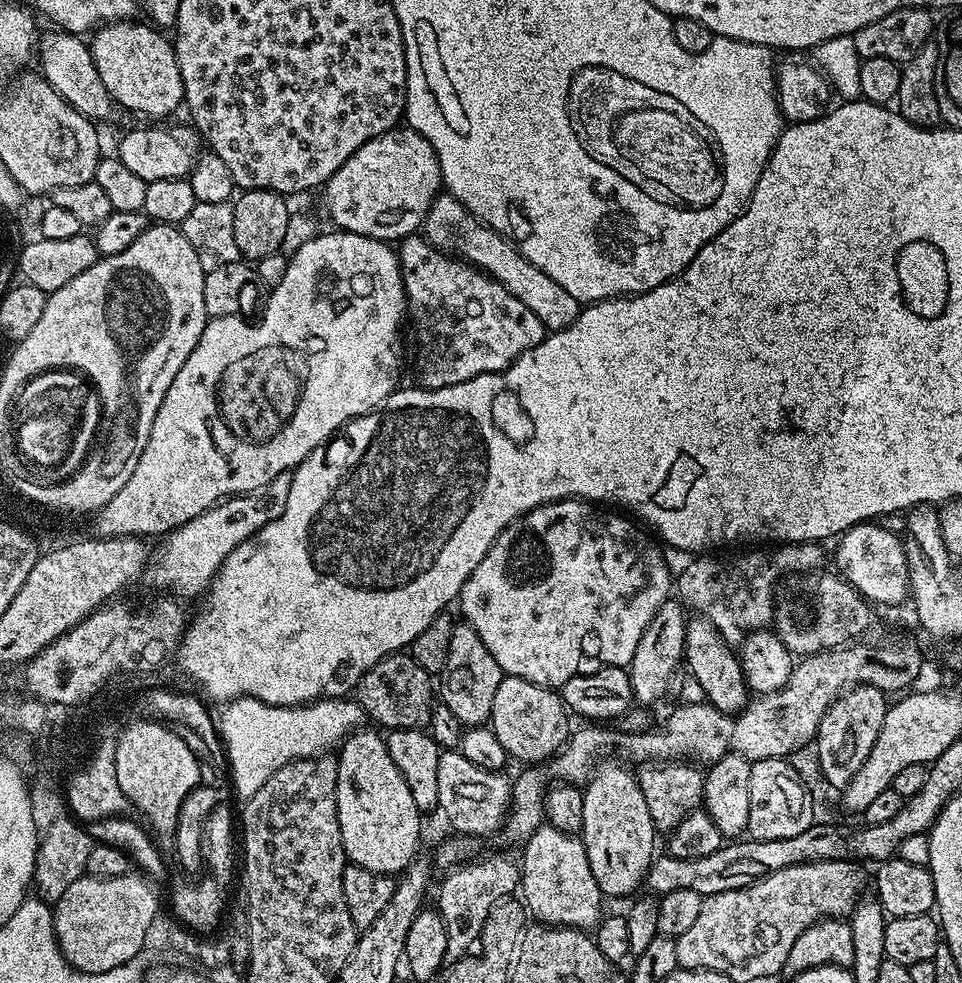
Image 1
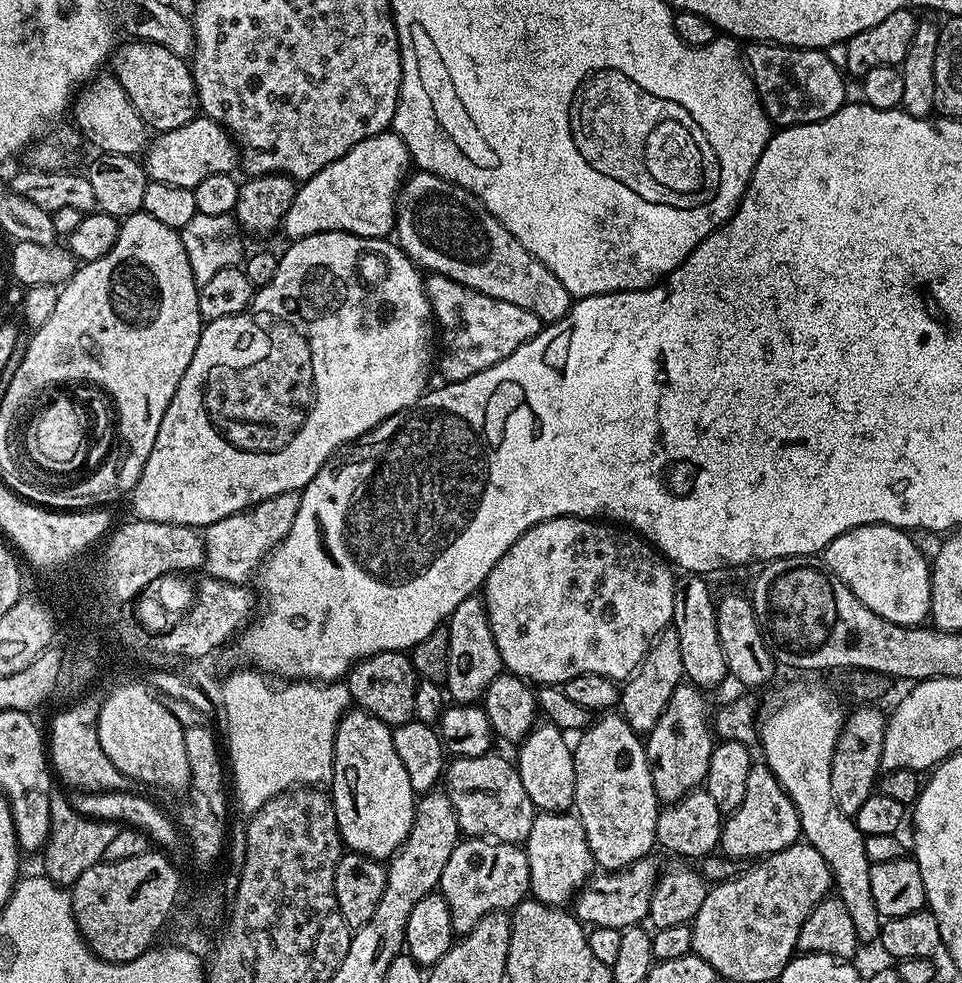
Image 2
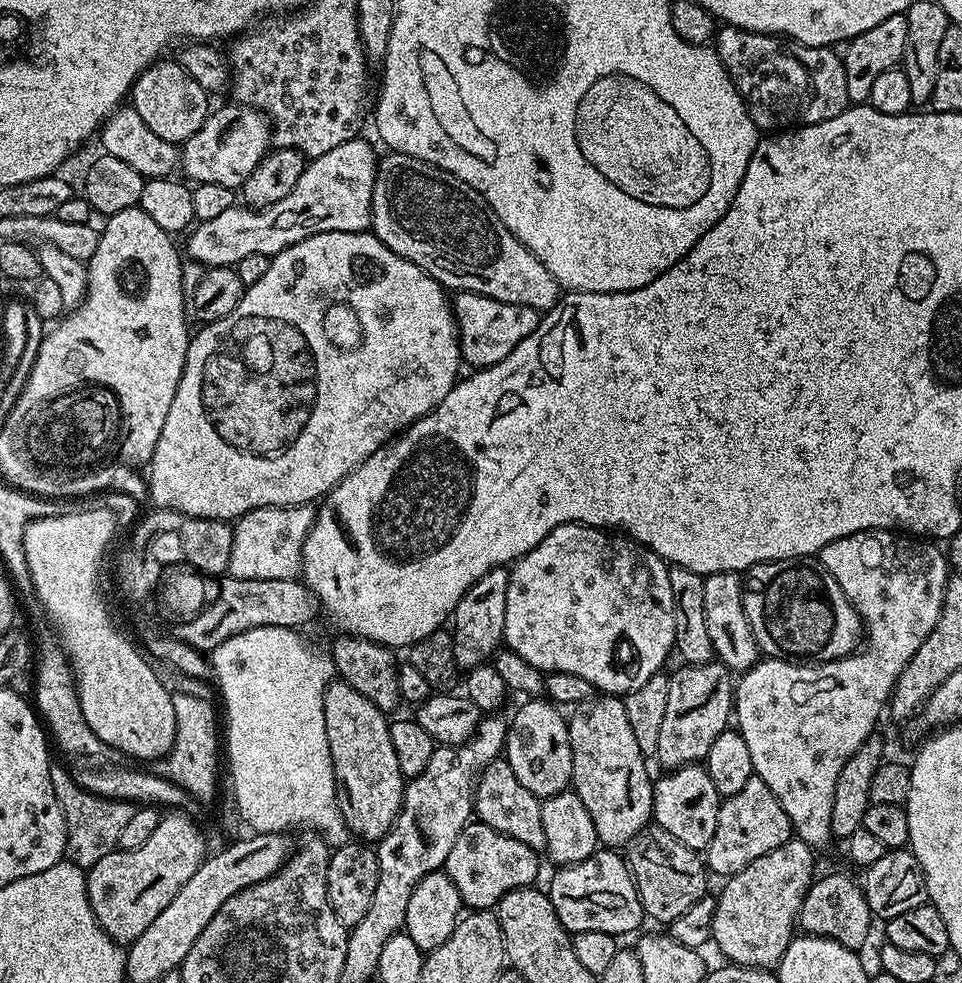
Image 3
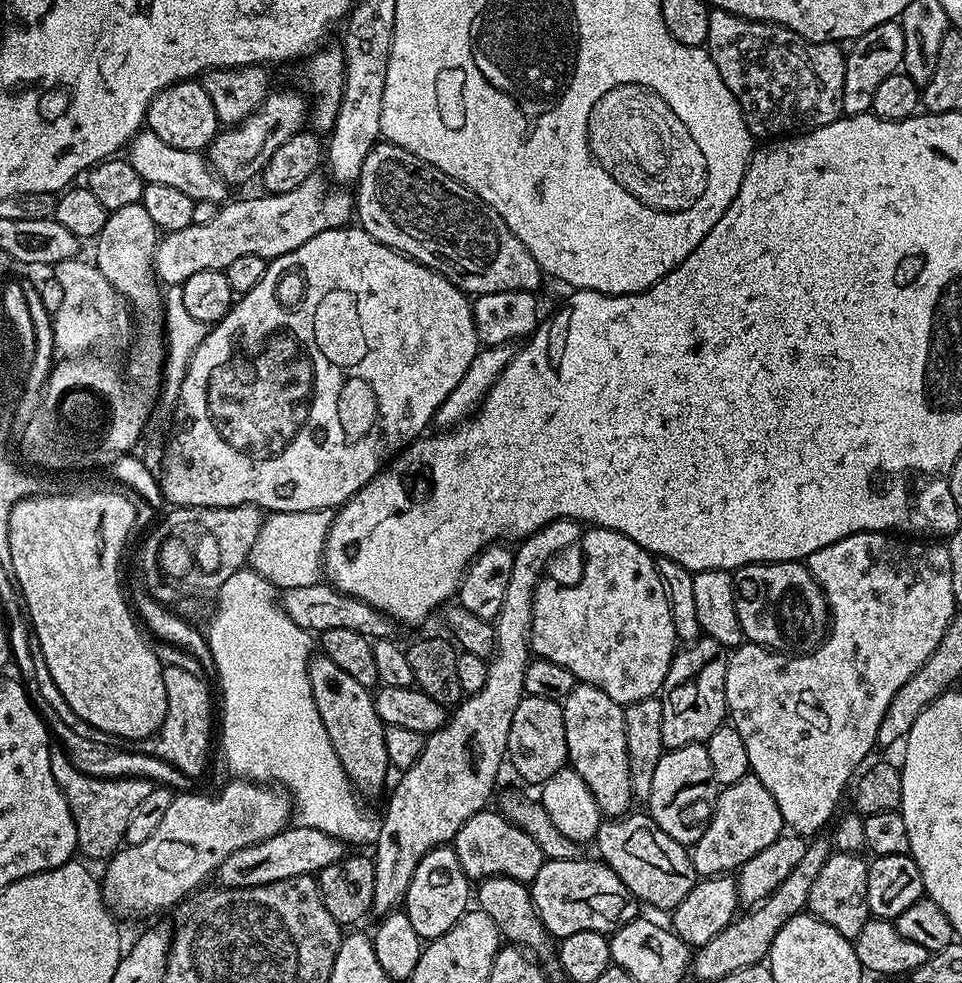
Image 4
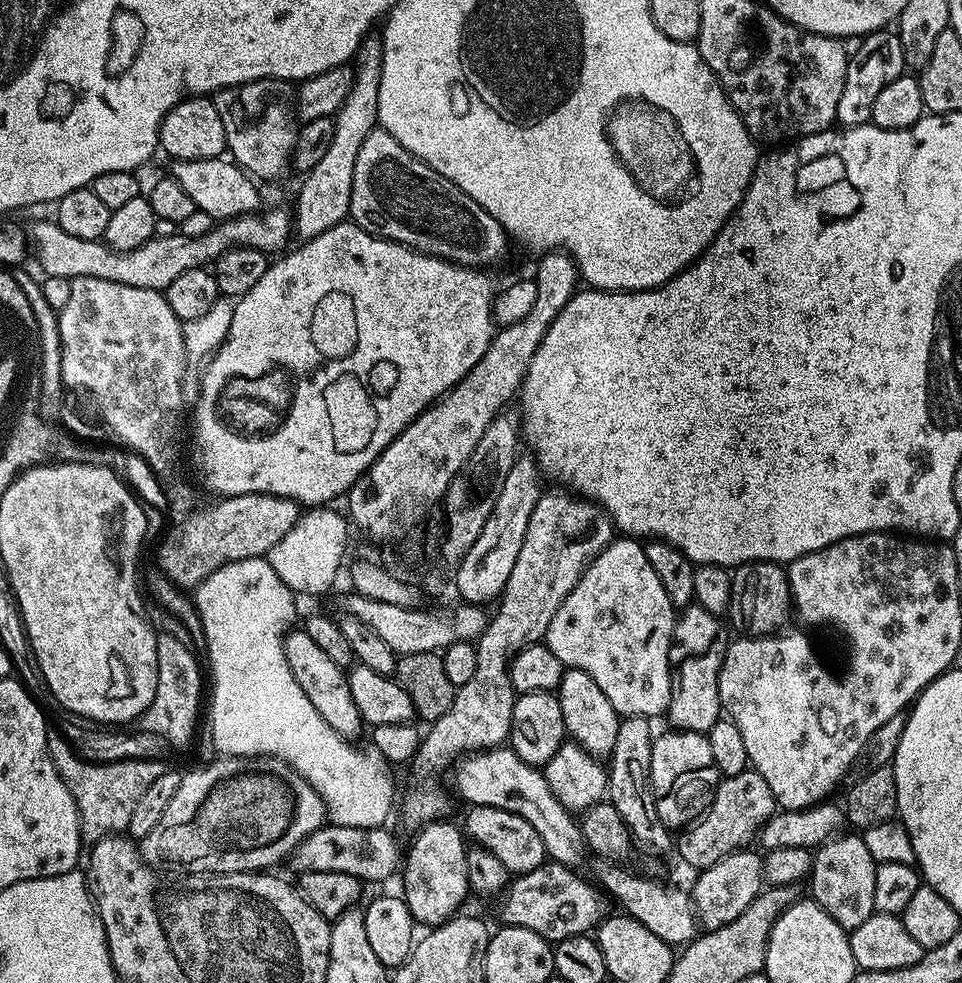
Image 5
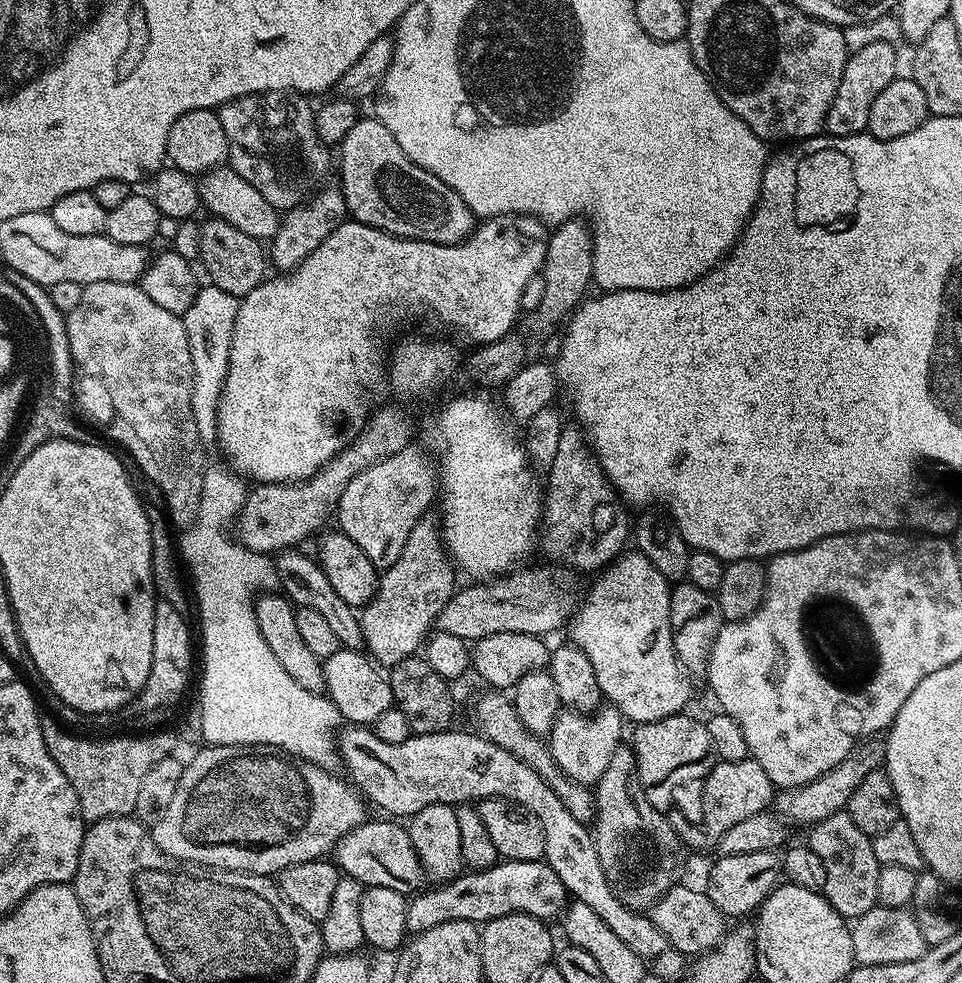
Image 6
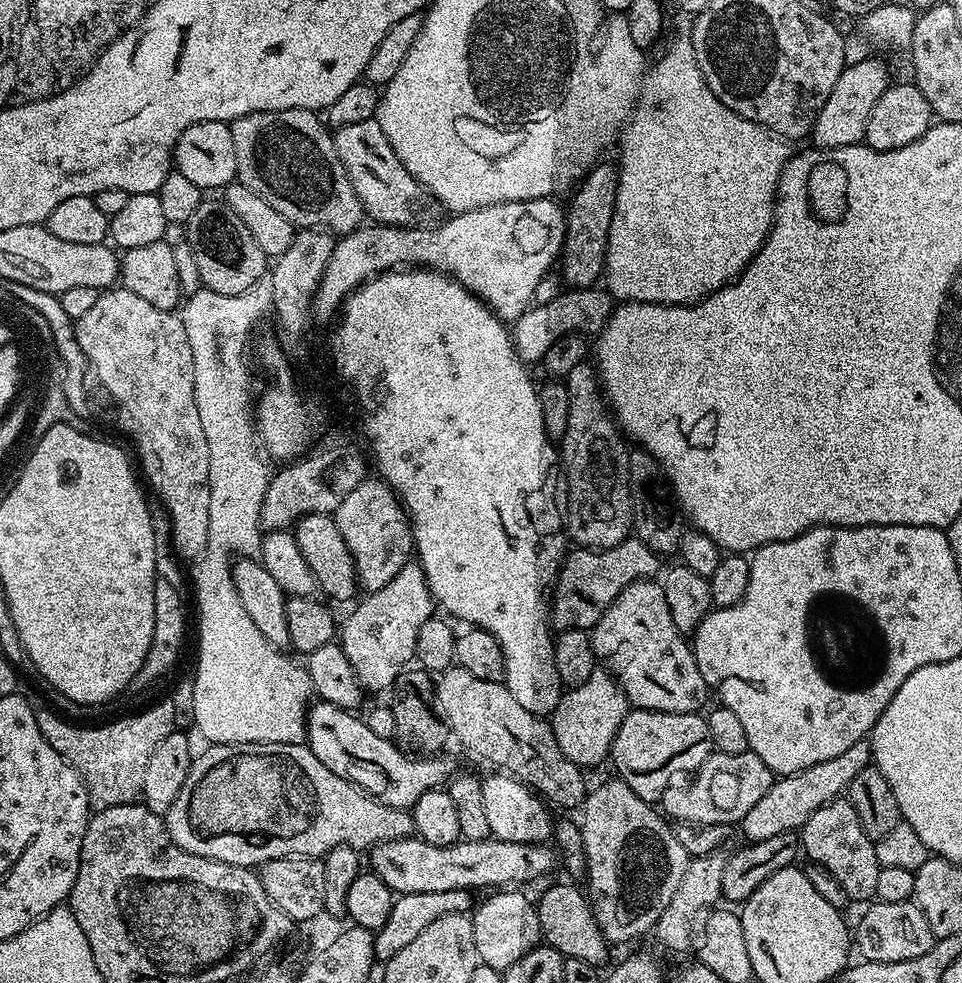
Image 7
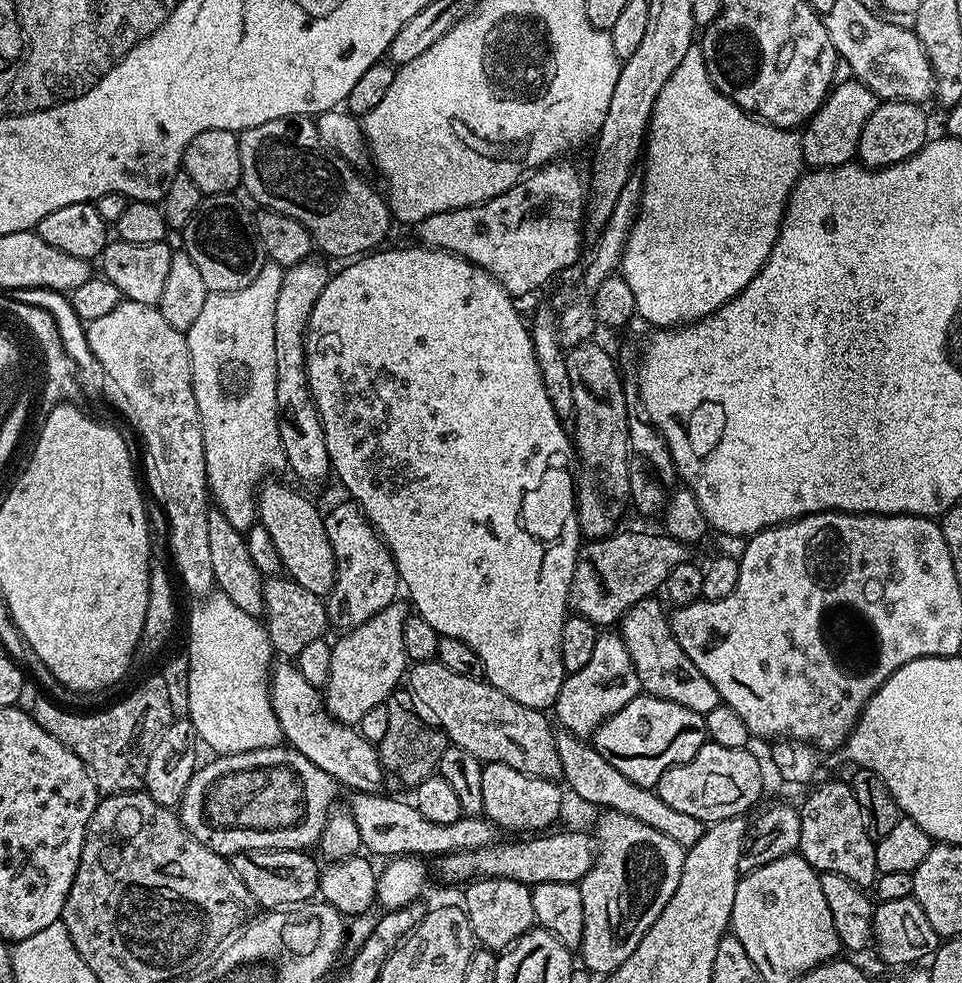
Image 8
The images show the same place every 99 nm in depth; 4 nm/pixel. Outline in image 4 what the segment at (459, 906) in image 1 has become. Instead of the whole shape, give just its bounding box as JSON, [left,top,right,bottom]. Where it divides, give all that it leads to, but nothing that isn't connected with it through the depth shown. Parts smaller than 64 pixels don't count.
[454,810,545,882]

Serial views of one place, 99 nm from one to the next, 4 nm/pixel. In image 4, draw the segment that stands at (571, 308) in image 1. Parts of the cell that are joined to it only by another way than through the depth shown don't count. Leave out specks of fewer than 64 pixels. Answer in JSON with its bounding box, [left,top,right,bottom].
[354,142,542,297]

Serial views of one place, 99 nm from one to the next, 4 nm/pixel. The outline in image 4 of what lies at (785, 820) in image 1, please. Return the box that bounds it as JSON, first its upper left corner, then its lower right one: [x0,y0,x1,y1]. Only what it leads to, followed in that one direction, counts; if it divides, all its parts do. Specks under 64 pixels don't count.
[690,774,785,877]

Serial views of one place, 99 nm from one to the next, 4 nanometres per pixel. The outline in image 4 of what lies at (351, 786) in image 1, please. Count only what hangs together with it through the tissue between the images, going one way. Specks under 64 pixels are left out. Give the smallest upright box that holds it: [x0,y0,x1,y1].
[308,654,390,795]

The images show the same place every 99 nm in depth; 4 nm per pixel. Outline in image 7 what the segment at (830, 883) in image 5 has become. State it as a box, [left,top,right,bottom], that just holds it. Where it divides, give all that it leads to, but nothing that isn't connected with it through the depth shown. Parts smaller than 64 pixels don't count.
[798,798,881,902]

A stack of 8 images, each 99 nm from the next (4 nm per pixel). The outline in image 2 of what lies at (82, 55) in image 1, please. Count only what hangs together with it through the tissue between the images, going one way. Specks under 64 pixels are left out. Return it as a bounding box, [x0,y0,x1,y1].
[70,75,150,157]

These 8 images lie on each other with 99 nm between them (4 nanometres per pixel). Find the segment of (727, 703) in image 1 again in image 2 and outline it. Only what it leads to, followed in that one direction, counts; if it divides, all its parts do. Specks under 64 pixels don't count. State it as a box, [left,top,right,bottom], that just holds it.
[671,574,729,690]

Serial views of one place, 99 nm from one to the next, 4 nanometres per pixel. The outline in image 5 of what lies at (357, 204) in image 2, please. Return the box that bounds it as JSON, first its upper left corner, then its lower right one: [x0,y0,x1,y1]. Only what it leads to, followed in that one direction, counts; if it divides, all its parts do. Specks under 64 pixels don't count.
[30,208,294,292]

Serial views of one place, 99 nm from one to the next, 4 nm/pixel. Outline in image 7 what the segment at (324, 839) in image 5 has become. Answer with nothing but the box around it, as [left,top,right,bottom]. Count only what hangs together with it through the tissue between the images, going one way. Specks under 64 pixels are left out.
[371,838,553,894]

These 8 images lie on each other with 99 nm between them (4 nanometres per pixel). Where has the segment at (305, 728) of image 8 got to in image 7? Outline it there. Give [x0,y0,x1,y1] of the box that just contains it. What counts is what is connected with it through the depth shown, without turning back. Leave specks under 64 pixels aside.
[306,700,454,810]

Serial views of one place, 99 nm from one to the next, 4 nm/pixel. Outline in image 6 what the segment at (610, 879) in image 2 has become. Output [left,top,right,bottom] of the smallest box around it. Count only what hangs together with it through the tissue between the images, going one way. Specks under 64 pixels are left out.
[406,859,570,934]

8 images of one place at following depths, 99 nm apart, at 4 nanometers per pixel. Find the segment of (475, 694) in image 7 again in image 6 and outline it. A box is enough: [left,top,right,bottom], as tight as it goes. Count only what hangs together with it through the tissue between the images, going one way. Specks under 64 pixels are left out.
[475,690,596,822]

